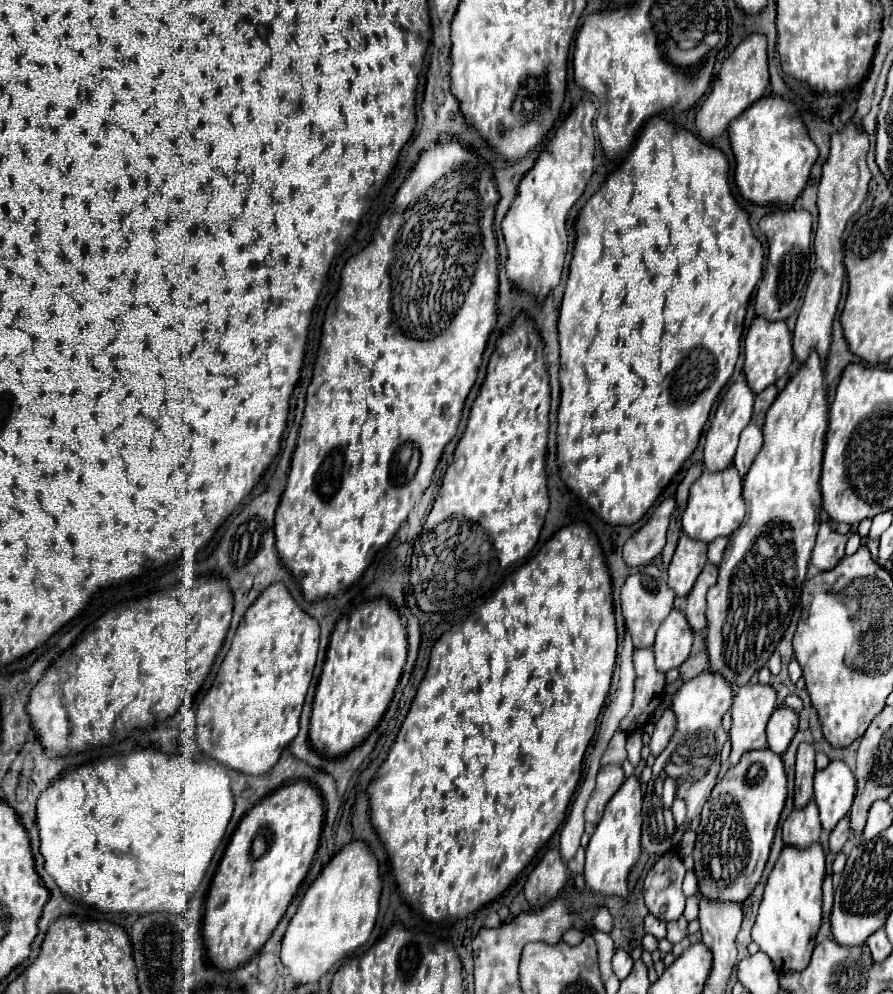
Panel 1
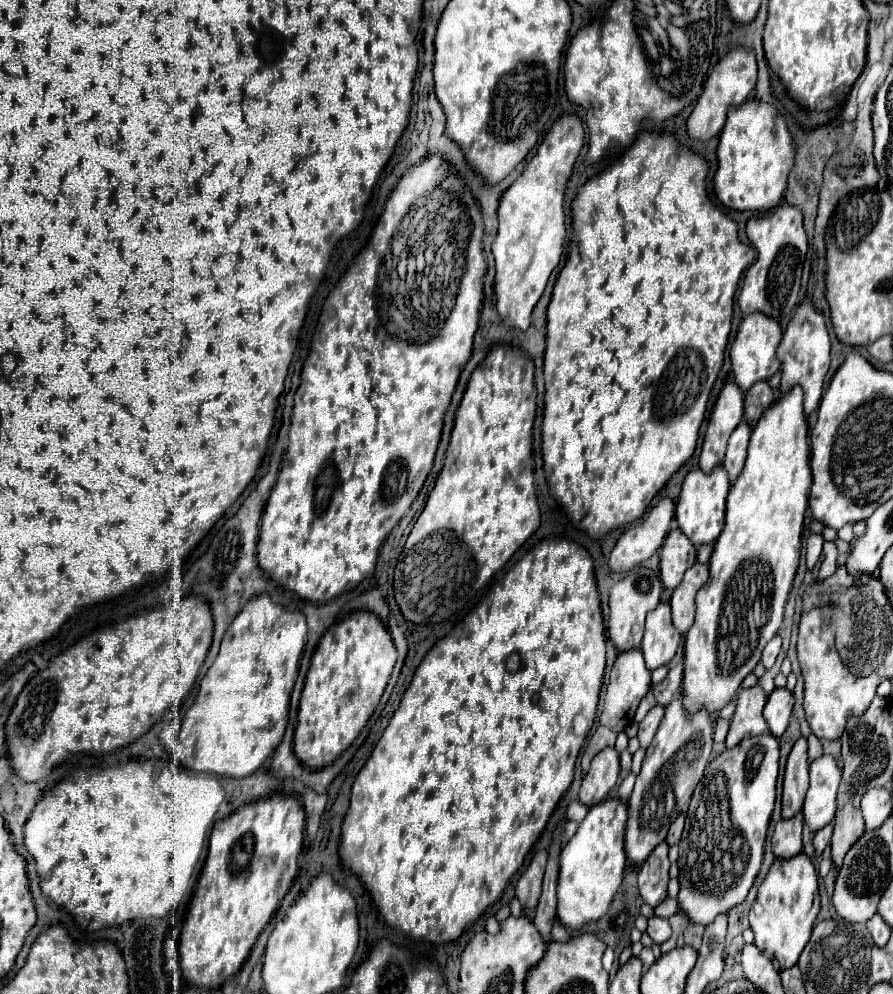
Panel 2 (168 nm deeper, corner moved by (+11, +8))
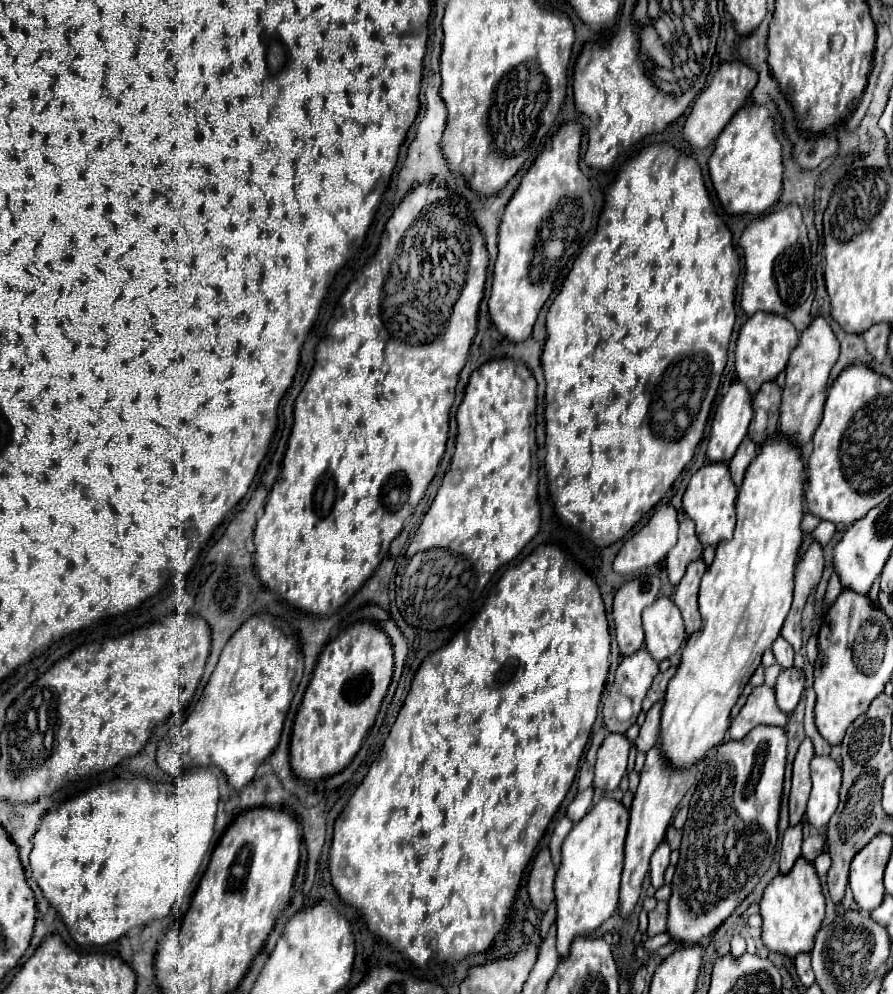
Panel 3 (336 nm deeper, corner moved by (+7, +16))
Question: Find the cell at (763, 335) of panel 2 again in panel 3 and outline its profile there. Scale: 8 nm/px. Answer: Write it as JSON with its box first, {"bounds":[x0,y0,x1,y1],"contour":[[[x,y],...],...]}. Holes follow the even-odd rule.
{"bounds":[735,312,799,394],"contour":[[[757,312],[739,330],[739,338],[735,346],[737,378],[749,388],[751,394],[757,394],[765,382],[773,382],[777,374],[785,370],[789,354],[795,350],[797,344],[799,344],[799,332],[785,316]]]}

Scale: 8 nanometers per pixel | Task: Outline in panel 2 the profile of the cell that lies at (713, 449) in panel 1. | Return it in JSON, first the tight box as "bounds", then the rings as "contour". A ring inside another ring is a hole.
{"bounds":[699,382,743,472],"contour":[[[729,382],[719,392],[719,398],[715,400],[715,406],[709,416],[699,456],[699,468],[703,472],[711,472],[711,468],[723,462],[727,438],[741,420],[743,420],[743,392],[735,382]]]}

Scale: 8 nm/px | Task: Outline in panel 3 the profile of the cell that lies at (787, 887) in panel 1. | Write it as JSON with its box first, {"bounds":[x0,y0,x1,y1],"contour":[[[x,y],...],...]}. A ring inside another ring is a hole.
{"bounds":[761,858,825,958],"contour":[[[799,858],[795,868],[789,874],[779,874],[765,888],[761,900],[761,916],[763,916],[763,944],[779,954],[795,958],[799,952],[811,952],[815,944],[815,934],[821,928],[825,916],[825,898],[821,892],[821,884],[817,872],[811,862]]]}

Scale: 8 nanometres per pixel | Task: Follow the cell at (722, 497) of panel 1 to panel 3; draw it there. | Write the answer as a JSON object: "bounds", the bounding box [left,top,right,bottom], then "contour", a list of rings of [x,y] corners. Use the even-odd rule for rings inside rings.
{"bounds":[683,464,737,546],"contour":[[[705,464],[693,474],[683,496],[683,510],[695,522],[697,536],[705,546],[717,546],[721,540],[729,540],[733,536],[735,498],[737,498],[737,488],[725,464]]]}

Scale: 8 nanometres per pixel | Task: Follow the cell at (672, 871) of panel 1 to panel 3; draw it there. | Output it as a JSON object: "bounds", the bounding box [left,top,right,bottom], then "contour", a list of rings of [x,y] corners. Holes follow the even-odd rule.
{"bounds":[649,842,671,888],"contour":[[[663,842],[663,844],[659,844],[659,848],[655,850],[655,854],[651,858],[651,872],[649,872],[649,876],[651,876],[651,884],[655,888],[663,886],[663,874],[665,874],[667,866],[669,866],[669,854],[671,854],[671,848],[669,848],[667,842]]]}

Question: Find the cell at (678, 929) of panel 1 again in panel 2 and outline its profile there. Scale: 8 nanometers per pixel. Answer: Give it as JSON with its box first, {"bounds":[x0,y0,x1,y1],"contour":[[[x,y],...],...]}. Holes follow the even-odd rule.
{"bounds":[655,898,679,918],"contour":[[[667,898],[667,900],[663,900],[663,902],[655,908],[655,916],[659,916],[659,918],[669,918],[669,916],[671,916],[671,914],[675,914],[677,910],[679,910],[677,900]]]}

